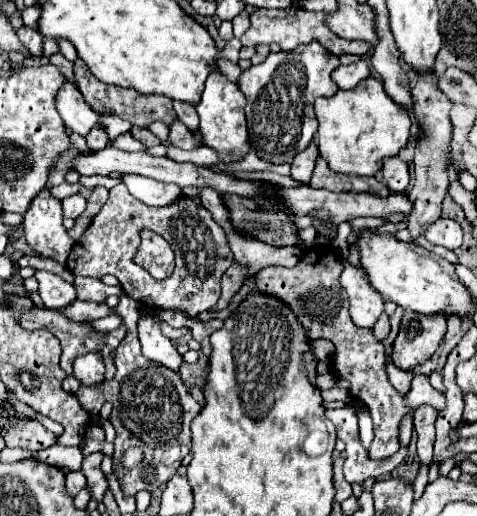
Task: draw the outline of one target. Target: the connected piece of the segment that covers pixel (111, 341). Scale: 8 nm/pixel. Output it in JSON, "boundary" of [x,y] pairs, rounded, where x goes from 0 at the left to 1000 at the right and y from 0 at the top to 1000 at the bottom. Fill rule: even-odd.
{"boundary":[[[69,595],[61,607],[48,607],[44,618],[40,618],[40,626],[44,626],[48,638],[99,638],[99,641],[107,641],[128,661],[128,672],[132,672],[128,711],[140,719],[140,727],[149,727],[149,703],[153,703],[153,696],[161,688],[208,680],[216,690],[222,713],[220,736],[237,733],[243,713],[231,688],[249,672],[249,665],[262,657],[262,645],[266,645],[266,634],[262,630],[249,630],[241,641],[229,641],[229,645],[212,649],[187,626],[178,626],[178,622],[174,626],[170,622],[149,622],[136,610],[128,610],[124,603],[107,603],[107,599],[94,599],[94,595]]]}

